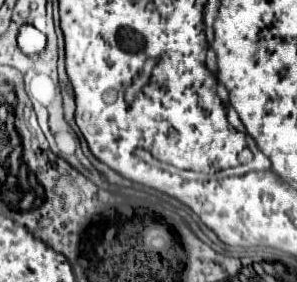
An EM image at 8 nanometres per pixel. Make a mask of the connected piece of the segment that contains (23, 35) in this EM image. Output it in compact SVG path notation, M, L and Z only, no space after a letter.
M25 24L25 26L19 28L17 44L23 50L23 54L35 56L35 54L43 52L43 48L45 48L45 34L41 34L37 28Z

